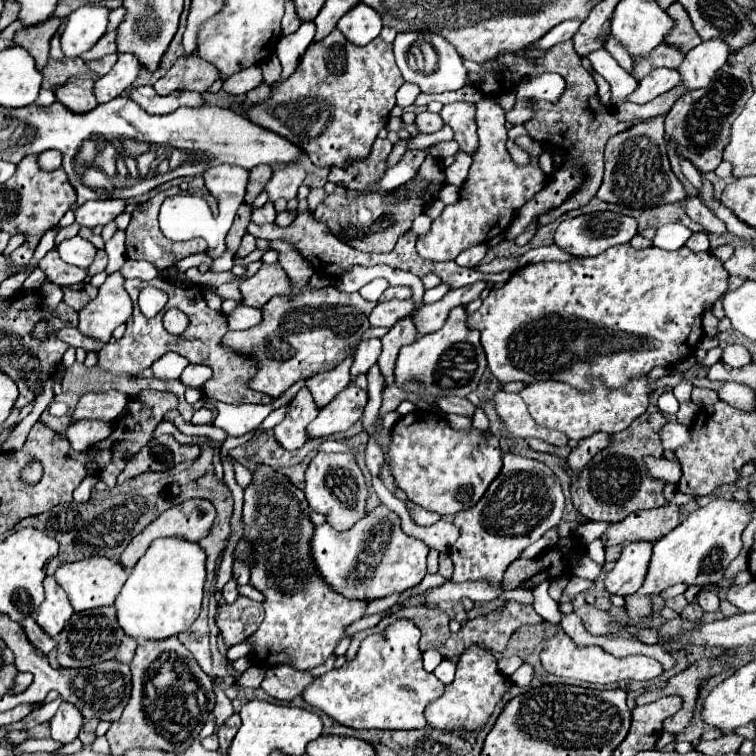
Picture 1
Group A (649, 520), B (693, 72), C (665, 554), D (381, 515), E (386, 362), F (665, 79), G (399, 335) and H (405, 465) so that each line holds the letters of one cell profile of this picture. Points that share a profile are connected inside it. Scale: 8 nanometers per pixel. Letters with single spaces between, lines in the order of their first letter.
A
B
C
D
E G
F
H

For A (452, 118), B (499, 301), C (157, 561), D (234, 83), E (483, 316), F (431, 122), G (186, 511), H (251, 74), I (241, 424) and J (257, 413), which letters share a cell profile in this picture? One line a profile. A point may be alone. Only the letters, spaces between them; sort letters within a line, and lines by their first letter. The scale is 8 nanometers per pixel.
A
B E
C
D H
F
G
I J

